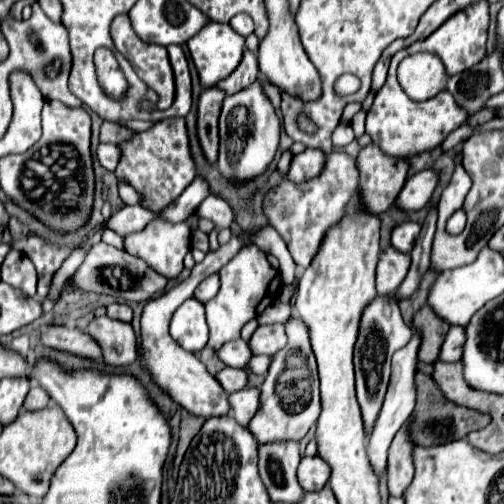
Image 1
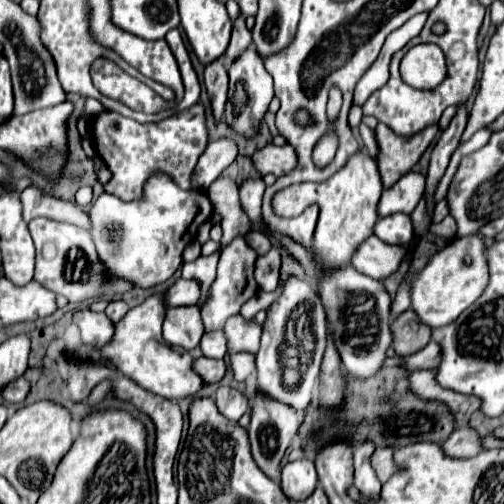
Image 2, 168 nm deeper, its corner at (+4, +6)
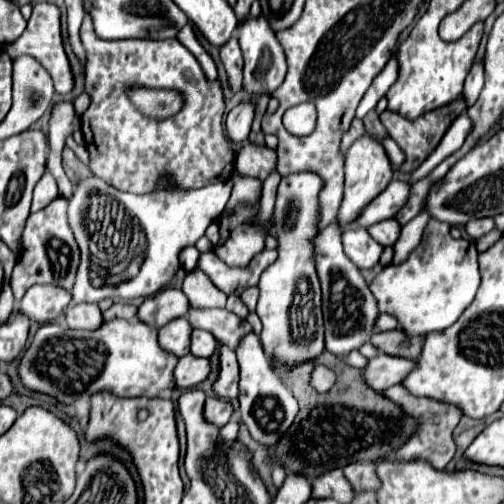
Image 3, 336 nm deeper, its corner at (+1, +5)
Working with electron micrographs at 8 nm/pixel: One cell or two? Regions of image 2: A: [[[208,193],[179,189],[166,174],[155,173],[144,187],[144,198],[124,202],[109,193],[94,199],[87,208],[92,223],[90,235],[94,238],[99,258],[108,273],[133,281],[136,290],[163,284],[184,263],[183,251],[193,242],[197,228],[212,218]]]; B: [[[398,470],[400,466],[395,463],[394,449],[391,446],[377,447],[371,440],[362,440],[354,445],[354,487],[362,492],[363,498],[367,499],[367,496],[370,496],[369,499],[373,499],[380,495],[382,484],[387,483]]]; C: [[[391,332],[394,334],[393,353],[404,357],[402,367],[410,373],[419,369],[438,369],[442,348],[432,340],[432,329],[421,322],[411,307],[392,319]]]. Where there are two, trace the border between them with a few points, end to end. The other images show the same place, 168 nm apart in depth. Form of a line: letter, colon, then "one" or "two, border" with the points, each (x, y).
A: one
B: two, border (377, 447), (372, 454), (371, 464), (374, 467), (376, 476), (382, 483)
C: two, border (431, 338), (424, 347), (404, 357)

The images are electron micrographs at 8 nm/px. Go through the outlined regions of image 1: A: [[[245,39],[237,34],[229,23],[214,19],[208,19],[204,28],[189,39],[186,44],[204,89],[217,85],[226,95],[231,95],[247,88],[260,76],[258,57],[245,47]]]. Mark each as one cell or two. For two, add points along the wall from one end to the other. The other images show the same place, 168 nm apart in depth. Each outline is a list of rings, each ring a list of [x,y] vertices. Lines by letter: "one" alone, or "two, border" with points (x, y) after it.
A: two, border (246, 47), (234, 69), (217, 84)

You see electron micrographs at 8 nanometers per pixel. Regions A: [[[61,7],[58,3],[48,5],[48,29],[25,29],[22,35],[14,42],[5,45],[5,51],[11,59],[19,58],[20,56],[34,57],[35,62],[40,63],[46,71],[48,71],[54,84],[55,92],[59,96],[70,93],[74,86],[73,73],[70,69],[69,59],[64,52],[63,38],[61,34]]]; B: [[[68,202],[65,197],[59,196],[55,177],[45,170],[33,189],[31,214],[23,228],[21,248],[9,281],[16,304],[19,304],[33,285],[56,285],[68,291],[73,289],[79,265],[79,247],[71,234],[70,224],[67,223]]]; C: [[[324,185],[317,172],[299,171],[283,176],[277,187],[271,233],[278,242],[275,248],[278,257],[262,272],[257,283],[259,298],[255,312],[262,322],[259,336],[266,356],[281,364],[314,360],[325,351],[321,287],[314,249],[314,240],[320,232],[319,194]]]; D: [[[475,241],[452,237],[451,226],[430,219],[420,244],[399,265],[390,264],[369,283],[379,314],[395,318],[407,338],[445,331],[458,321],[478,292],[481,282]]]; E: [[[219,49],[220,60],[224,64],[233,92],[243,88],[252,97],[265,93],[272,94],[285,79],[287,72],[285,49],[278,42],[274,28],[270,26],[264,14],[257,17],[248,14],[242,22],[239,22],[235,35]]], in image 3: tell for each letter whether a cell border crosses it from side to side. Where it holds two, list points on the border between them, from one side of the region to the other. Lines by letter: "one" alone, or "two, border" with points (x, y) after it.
A: one
B: two, border (59, 196), (45, 205), (31, 212)
C: one
D: one
E: two, border (235, 34), (243, 58), (243, 87)

